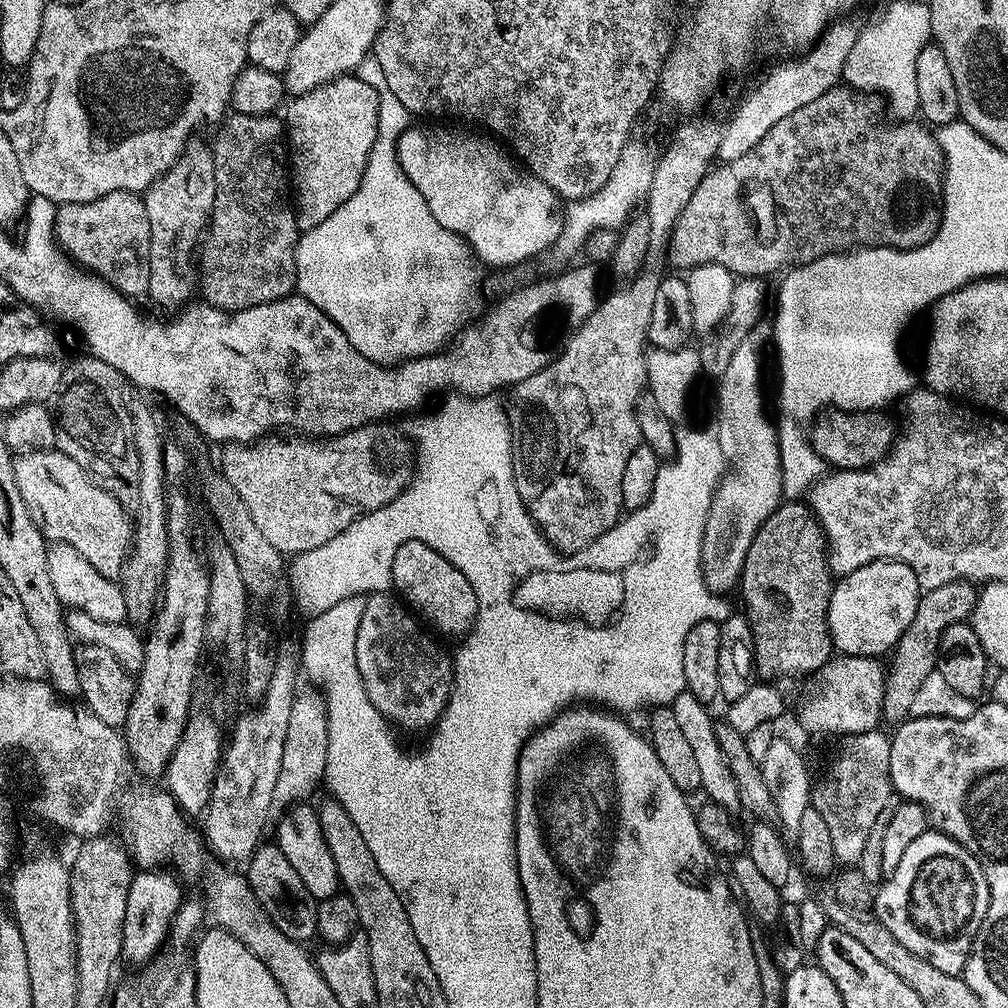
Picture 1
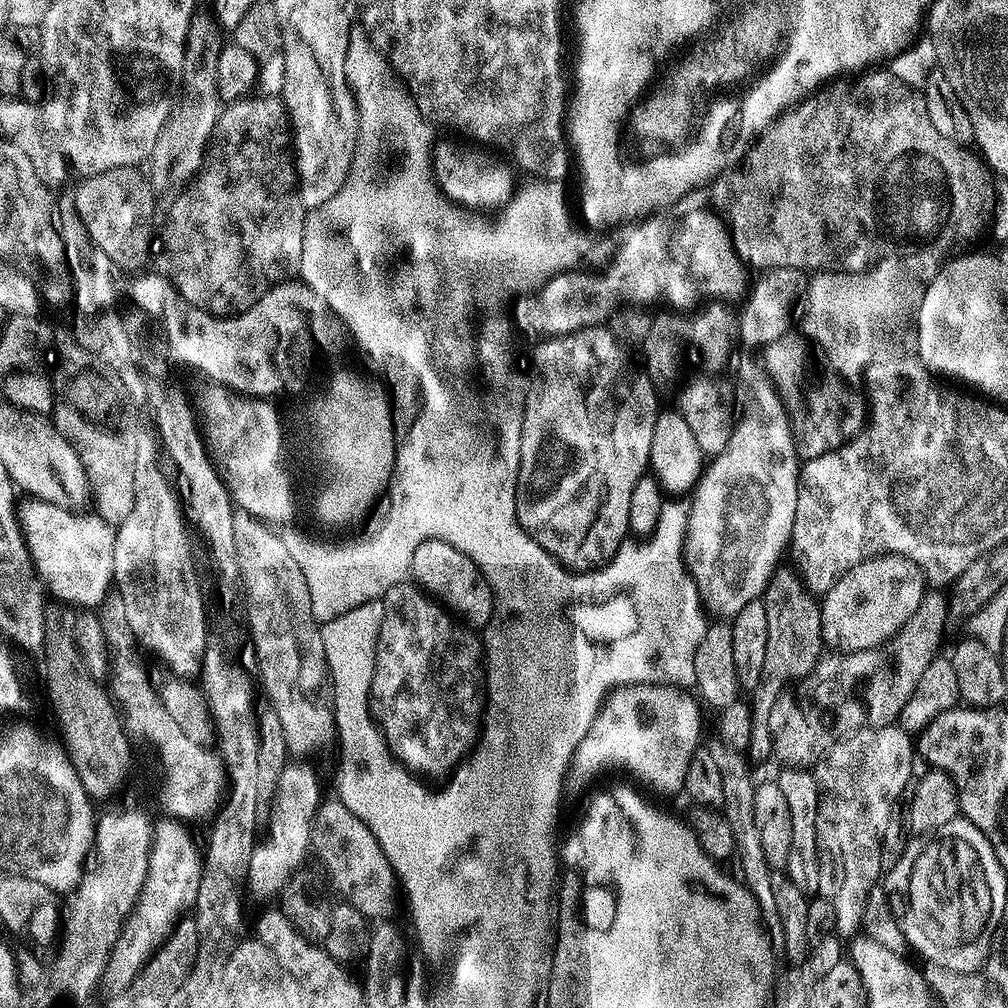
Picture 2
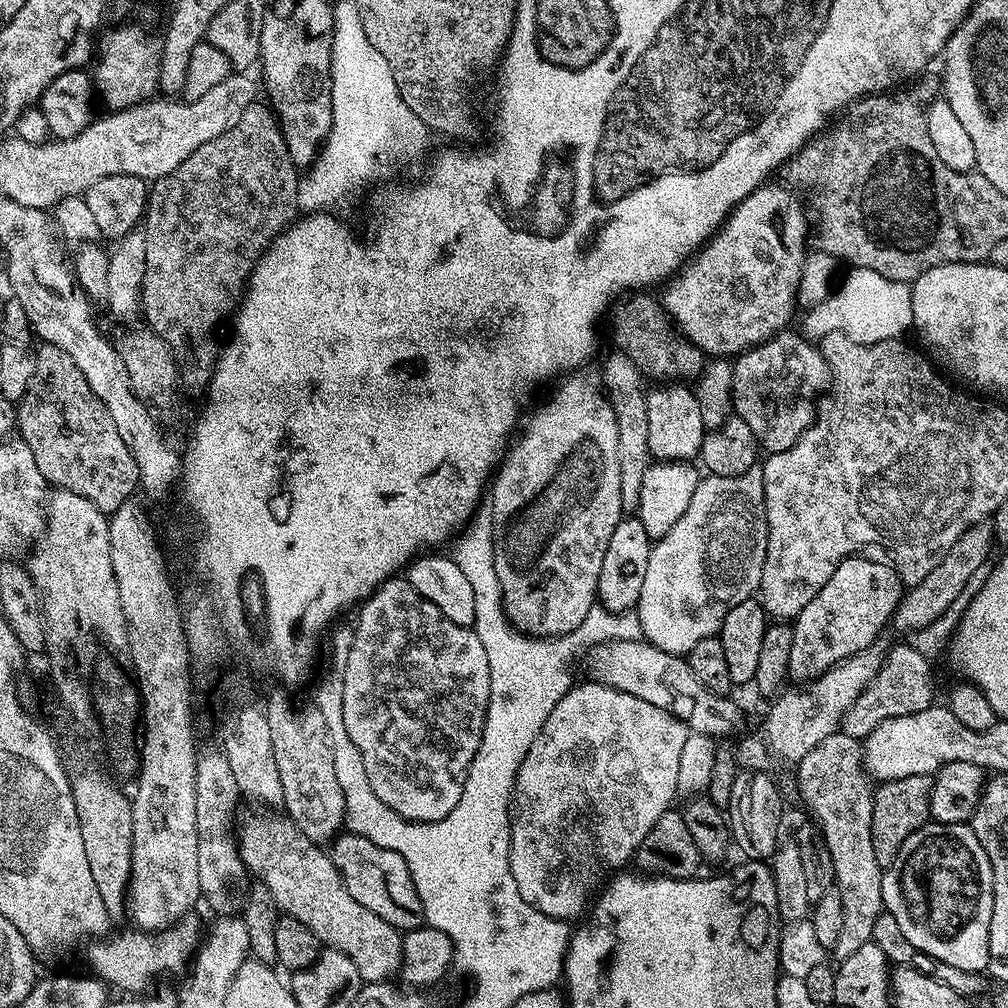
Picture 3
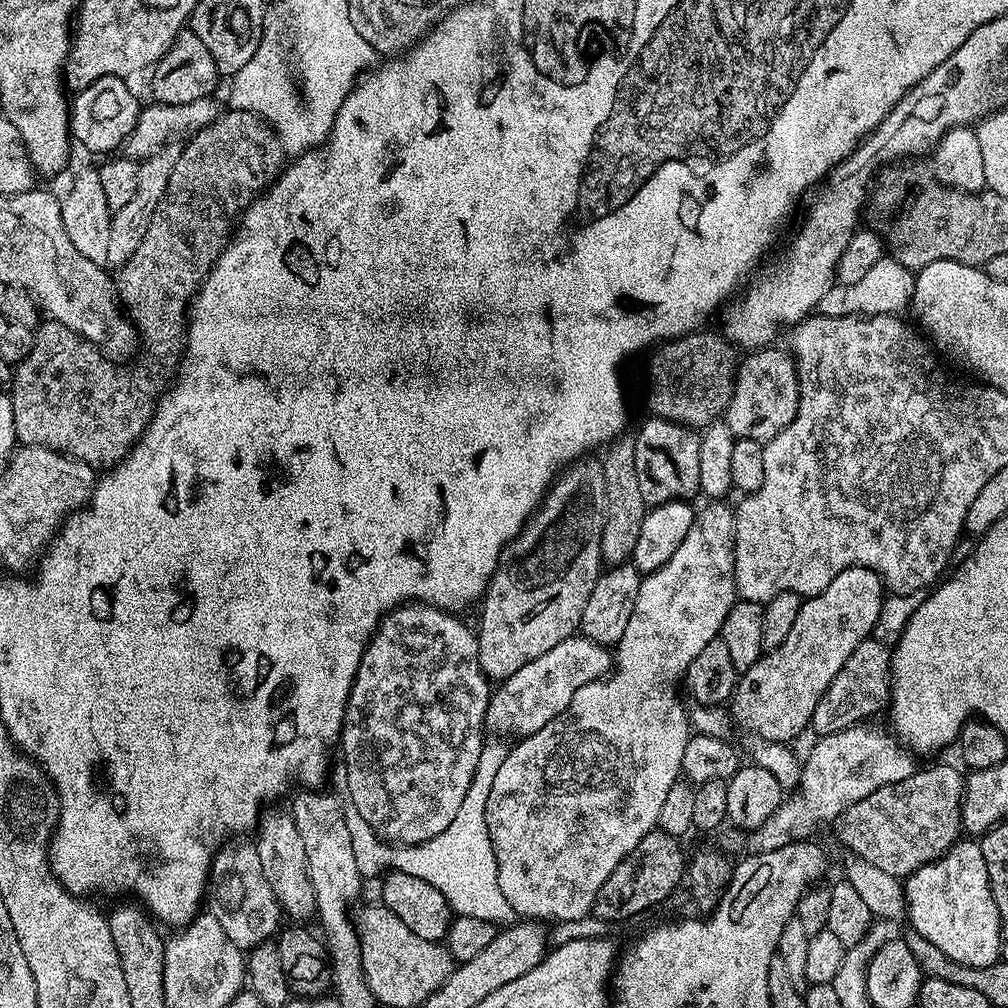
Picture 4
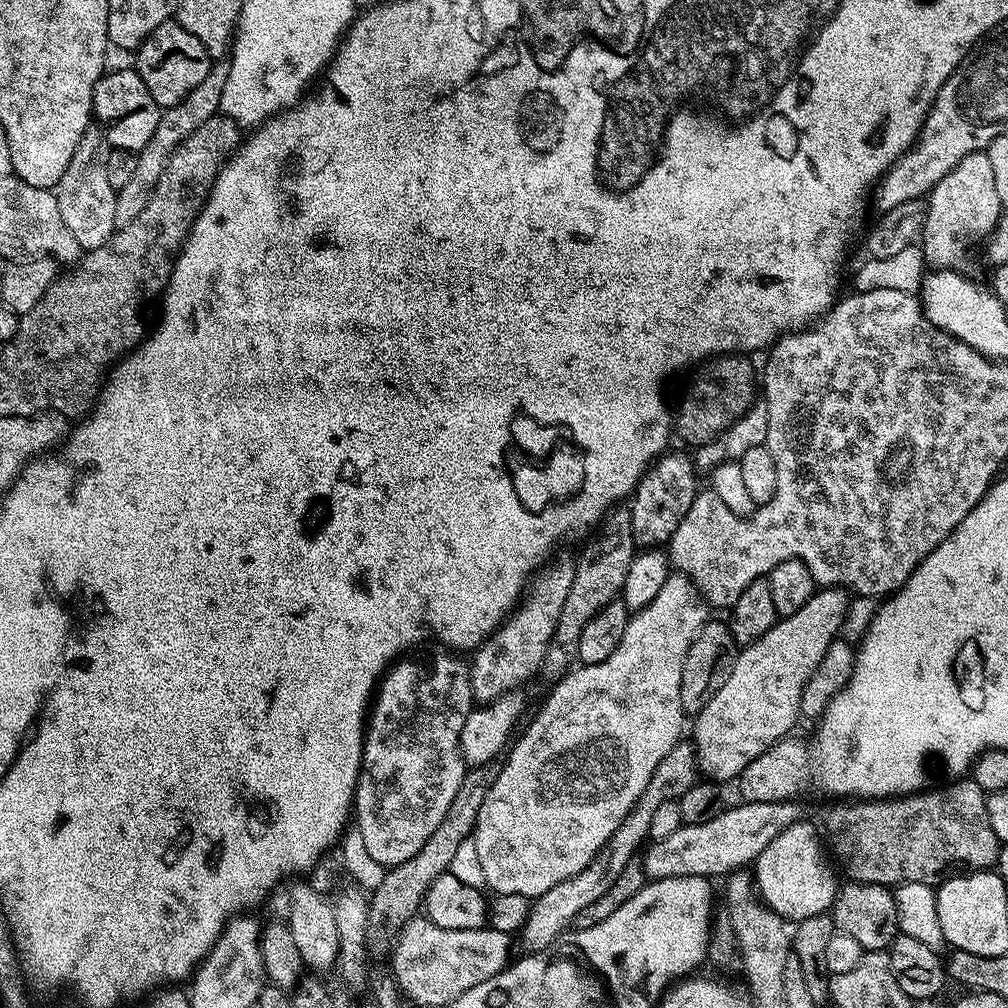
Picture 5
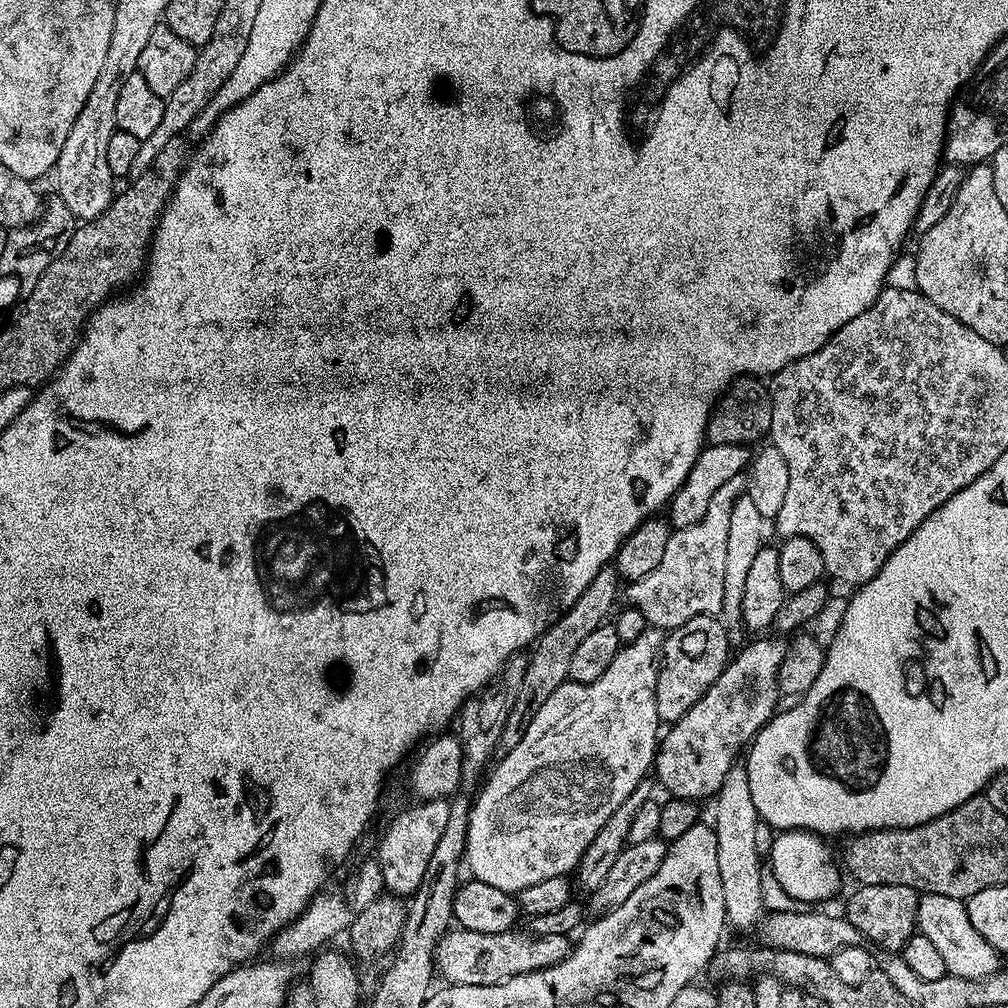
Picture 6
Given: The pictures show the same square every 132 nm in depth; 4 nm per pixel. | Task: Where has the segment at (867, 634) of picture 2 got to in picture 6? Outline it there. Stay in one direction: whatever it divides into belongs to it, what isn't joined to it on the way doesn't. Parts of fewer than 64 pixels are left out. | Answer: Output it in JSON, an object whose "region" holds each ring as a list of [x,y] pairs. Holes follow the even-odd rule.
{"region":[[[756,638],[753,644],[746,645],[737,656],[735,653],[719,678],[710,686],[710,690],[706,690],[706,694],[702,694],[702,698],[694,702],[694,706],[690,706],[690,710],[686,710],[686,714],[682,714],[682,718],[669,727],[672,728],[669,732],[667,729],[663,733],[656,750],[654,776],[660,779],[660,784],[668,791],[669,797],[697,802],[704,802],[707,796],[708,799],[715,797],[722,782],[726,782],[726,774],[730,774],[737,763],[736,751],[740,747],[743,749],[751,745],[756,733],[776,715],[776,703],[782,700],[779,678],[786,644],[780,640],[760,639],[764,638]]]}

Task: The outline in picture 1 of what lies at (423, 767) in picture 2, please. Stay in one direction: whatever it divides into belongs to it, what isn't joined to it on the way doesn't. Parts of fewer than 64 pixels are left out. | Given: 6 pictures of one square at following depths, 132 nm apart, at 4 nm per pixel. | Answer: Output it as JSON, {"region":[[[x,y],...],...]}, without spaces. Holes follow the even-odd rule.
{"region":[[[372,594],[367,597],[356,643],[356,665],[360,671],[360,681],[364,683],[372,705],[387,718],[388,723],[397,729],[405,728],[408,732],[431,729],[444,713],[448,696],[452,693],[453,657],[447,656],[443,647],[434,650],[437,641],[433,639],[426,642],[427,636],[429,633],[422,627],[421,621],[395,595]]]}

